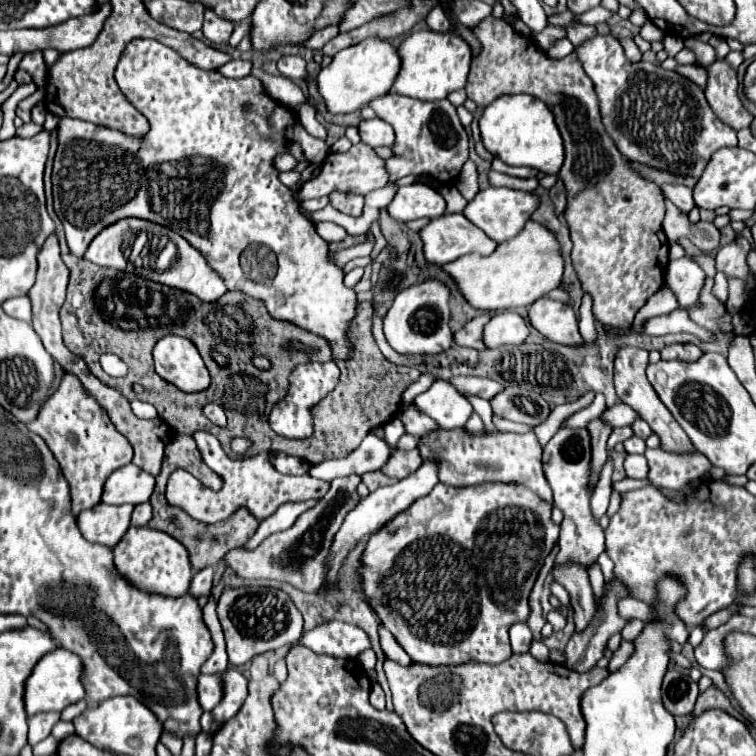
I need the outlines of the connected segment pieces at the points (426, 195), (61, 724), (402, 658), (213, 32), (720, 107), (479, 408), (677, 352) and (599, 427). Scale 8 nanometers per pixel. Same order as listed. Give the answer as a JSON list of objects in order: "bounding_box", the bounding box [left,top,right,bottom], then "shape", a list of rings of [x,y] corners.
[{"bounding_box":[388,183,446,221],"shape":[[[414,183],[408,187],[400,187],[394,201],[388,205],[390,215],[396,221],[412,221],[412,219],[436,219],[446,213],[446,201],[430,185]]]},{"bounding_box":[52,721,74,741],"shape":[[[58,721],[54,727],[52,727],[52,737],[54,739],[58,739],[58,741],[62,741],[64,737],[68,737],[68,735],[72,735],[74,733],[74,725],[72,723],[66,723],[66,721]]]},{"bounding_box":[378,625,412,665],"shape":[[[378,625],[380,627],[380,643],[382,643],[382,649],[384,649],[384,653],[386,653],[386,657],[390,659],[390,661],[396,661],[396,663],[400,663],[400,665],[412,665],[412,659],[406,655],[406,651],[396,643],[396,639],[382,627],[382,625]]]},{"bounding_box":[202,9,234,43],"shape":[[[206,9],[202,31],[212,43],[228,43],[230,35],[234,31],[234,21],[226,21],[222,17],[216,17],[216,13],[212,9]]]},{"bounding_box":[704,59,752,131],"shape":[[[716,59],[716,63],[708,67],[708,85],[704,95],[716,117],[732,129],[740,131],[752,123],[752,115],[744,109],[738,97],[736,71],[724,59]]]},{"bounding_box":[466,396,498,433],"shape":[[[467,396],[466,399],[470,402],[473,410],[480,416],[484,427],[490,433],[498,431],[492,422],[492,409],[490,402],[477,396]]]},{"bounding_box":[660,343,702,361],"shape":[[[672,343],[660,351],[662,359],[680,359],[680,361],[696,361],[702,351],[692,343]]]},{"bounding_box":[588,417,612,485],"shape":[[[598,417],[588,423],[588,431],[592,435],[592,485],[596,485],[600,469],[606,461],[606,441],[608,441],[612,427]]]}]

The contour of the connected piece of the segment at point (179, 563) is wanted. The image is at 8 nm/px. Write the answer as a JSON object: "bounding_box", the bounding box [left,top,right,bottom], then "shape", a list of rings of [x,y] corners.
{"bounding_box":[114,527,194,597],"shape":[[[130,527],[126,537],[122,537],[122,543],[114,547],[114,563],[118,571],[126,579],[130,579],[136,587],[148,593],[158,593],[168,597],[186,595],[194,575],[188,551],[182,547],[182,543],[166,535],[164,531],[156,531],[150,527]]]}

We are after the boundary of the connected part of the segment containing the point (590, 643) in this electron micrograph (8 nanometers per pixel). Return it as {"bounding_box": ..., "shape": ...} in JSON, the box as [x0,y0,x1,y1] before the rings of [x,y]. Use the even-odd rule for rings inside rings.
{"bounding_box":[564,581,628,673],"shape":[[[616,581],[608,589],[608,595],[604,599],[604,603],[598,607],[598,615],[592,621],[592,625],[582,631],[582,633],[574,633],[574,637],[568,641],[566,649],[564,649],[564,665],[568,669],[574,669],[576,673],[586,673],[590,669],[594,669],[594,665],[604,657],[604,649],[606,649],[606,641],[620,633],[622,627],[628,623],[628,619],[618,615],[618,607],[616,601],[620,597],[628,597],[626,587]]]}

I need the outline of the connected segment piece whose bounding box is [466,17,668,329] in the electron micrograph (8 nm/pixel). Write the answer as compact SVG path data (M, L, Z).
M486 17L478 27L474 27L474 33L482 41L484 49L472 61L466 93L476 105L490 105L500 95L514 93L528 93L532 97L538 97L546 105L550 105L550 109L558 105L556 125L562 133L566 149L566 161L558 175L564 181L568 195L568 207L564 211L564 217L574 243L572 263L576 267L582 291L592 297L592 313L596 321L612 325L616 329L628 329L634 321L636 311L664 285L668 265L668 239L662 233L664 195L660 187L654 181L642 177L638 171L634 171L632 163L626 161L626 157L618 153L614 141L610 141L610 135L602 125L594 85L590 77L584 73L576 53L570 53L560 61L550 59L534 43L526 45L526 39L530 37L514 33L514 29L504 19Z

